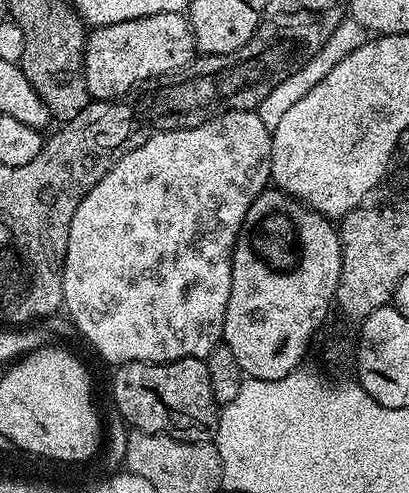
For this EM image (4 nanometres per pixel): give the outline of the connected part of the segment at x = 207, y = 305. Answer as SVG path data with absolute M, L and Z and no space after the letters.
M259 110L227 111L210 121L190 129L163 131L146 145L138 145L126 157L122 157L86 193L82 205L70 221L70 241L64 258L64 305L72 323L88 338L88 343L111 365L125 363L172 363L175 359L206 360L224 338L224 318L226 301L230 301L230 277L232 276L232 250L236 248L236 238L248 218L248 210L253 201L269 186L272 178L272 133L262 125Z

